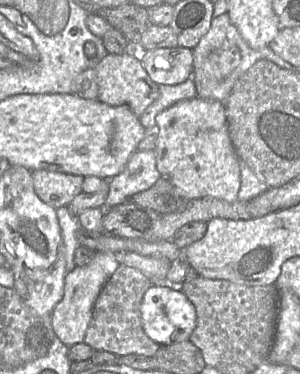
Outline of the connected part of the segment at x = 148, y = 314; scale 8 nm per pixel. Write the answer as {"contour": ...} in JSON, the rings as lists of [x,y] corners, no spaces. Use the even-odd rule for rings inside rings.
{"contour":[[[152,283],[145,292],[141,305],[142,327],[146,335],[159,345],[169,345],[189,340],[196,327],[196,310],[182,291],[182,285]]]}

